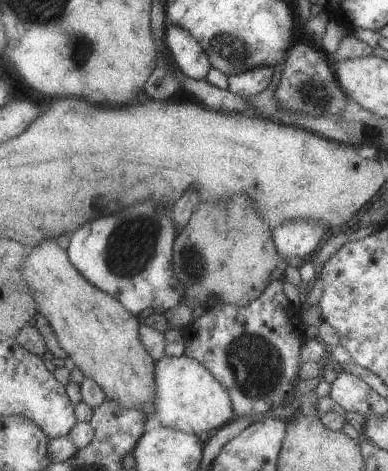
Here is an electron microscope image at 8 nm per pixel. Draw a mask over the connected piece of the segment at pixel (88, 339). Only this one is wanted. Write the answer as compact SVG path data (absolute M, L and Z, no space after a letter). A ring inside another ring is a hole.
M56 239L39 244L33 254L23 262L23 276L35 299L38 312L47 317L53 327L63 350L72 358L75 366L87 379L94 380L106 394L107 400L117 401L123 408L138 408L150 420L155 422L156 414L156 360L147 352L141 342L139 327L141 319L132 315L114 296L107 295L93 286L73 266L67 251L61 249Z

